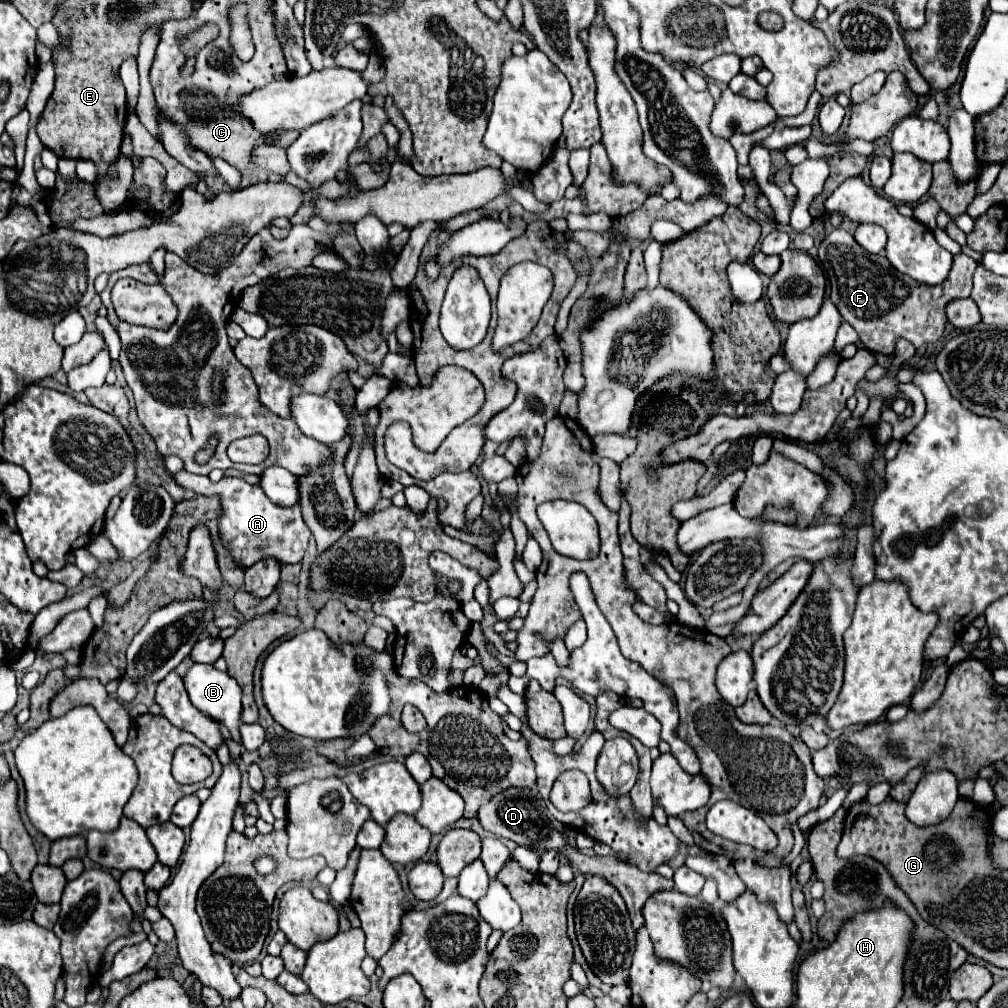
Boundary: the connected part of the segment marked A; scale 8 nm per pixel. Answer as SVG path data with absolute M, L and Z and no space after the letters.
M181 470L179 474L175 474L175 480L177 484L195 490L201 496L221 496L221 504L225 510L223 518L219 520L221 538L231 548L233 558L241 566L249 568L251 564L267 556L275 556L277 560L281 560L281 564L301 562L307 550L307 542L311 538L311 530L307 528L301 516L301 508L277 506L267 498L267 494L259 486L251 486L241 478L223 478L215 484L209 480L209 476L197 476Z

